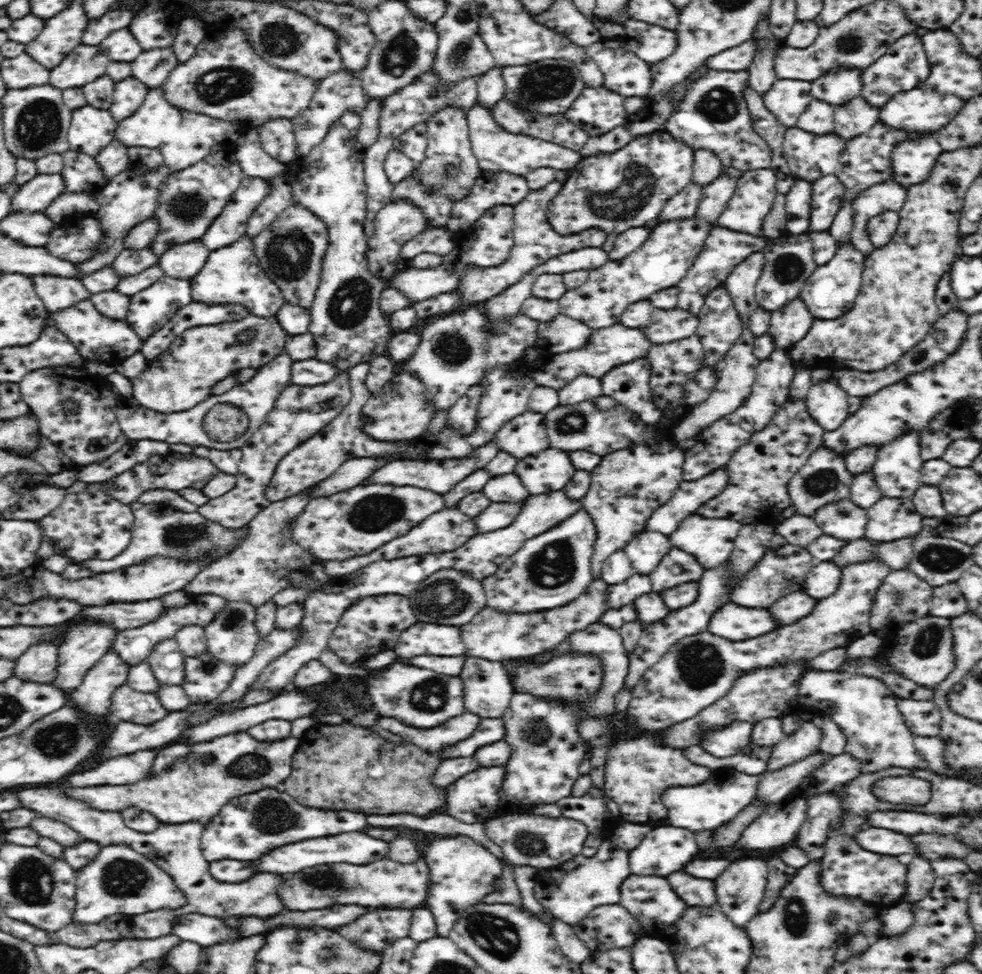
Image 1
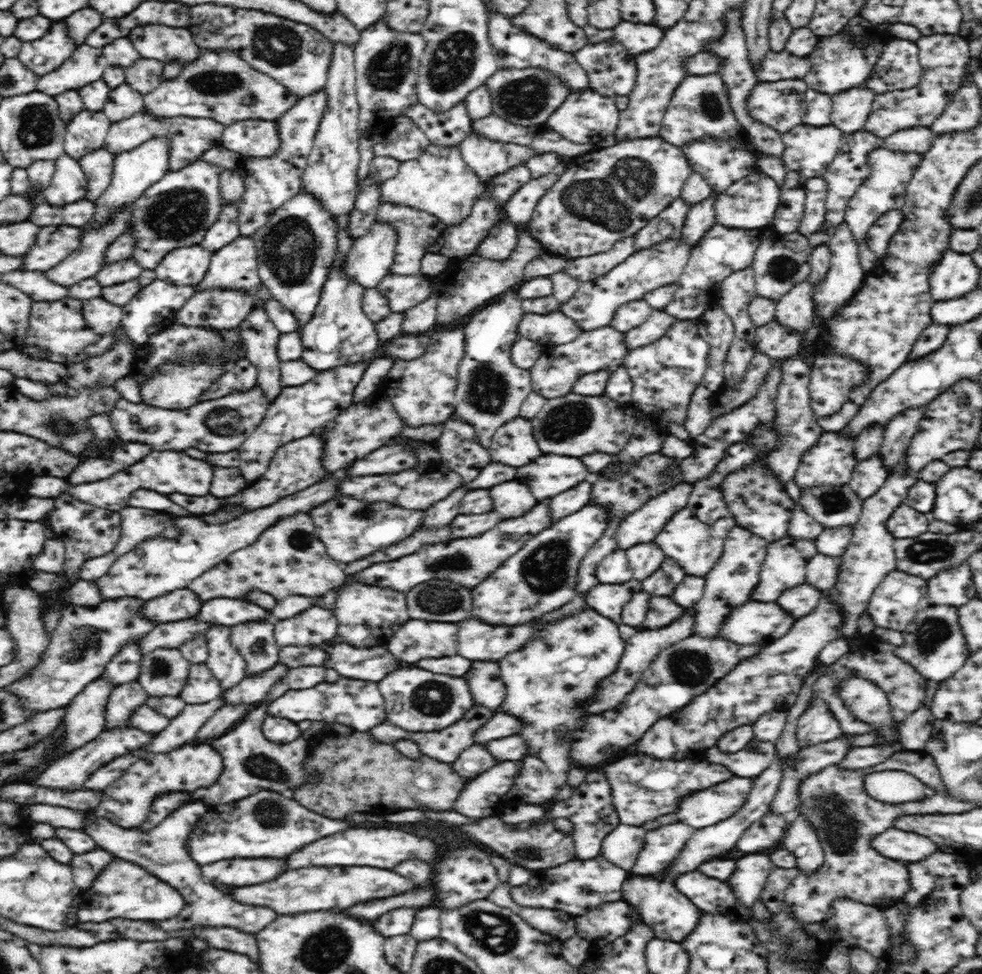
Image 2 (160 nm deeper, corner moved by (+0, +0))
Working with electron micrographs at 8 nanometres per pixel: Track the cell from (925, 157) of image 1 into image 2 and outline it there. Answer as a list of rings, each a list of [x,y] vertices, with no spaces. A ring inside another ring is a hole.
[[[912,127],[884,137],[884,147],[892,151],[910,151],[923,156],[930,150],[933,132],[929,127]]]

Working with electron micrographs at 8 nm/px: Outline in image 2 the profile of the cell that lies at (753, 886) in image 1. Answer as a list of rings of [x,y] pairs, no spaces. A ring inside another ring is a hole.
[[[748,854],[740,858],[736,872],[728,880],[734,896],[742,900],[742,910],[751,910],[761,899],[768,873],[774,868],[773,862],[766,854]]]

